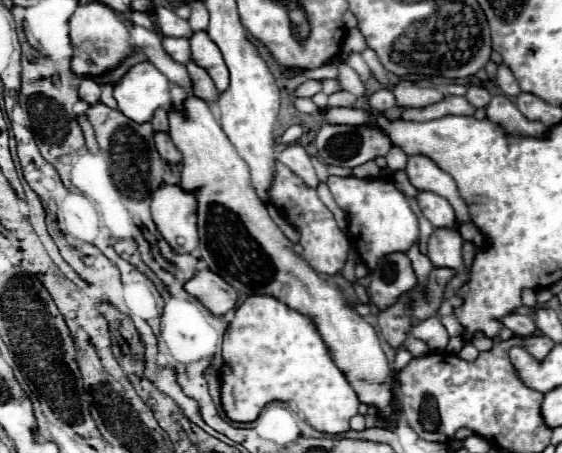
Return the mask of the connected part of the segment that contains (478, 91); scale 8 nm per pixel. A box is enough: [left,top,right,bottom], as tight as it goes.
[465,86,491,106]

